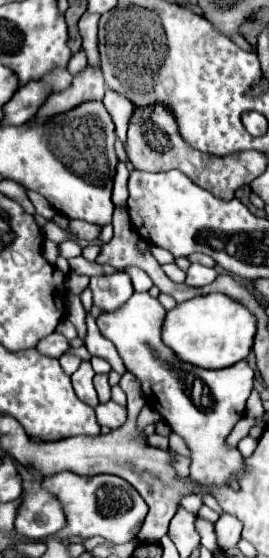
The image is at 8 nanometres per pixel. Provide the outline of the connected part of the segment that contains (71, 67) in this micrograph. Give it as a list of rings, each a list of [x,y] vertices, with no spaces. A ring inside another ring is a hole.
[[[80,48],[78,52],[72,54],[72,60],[70,60],[70,64],[68,64],[68,72],[74,76],[74,74],[78,74],[78,70],[84,70],[86,64],[88,64],[88,60],[86,60],[86,52]]]

